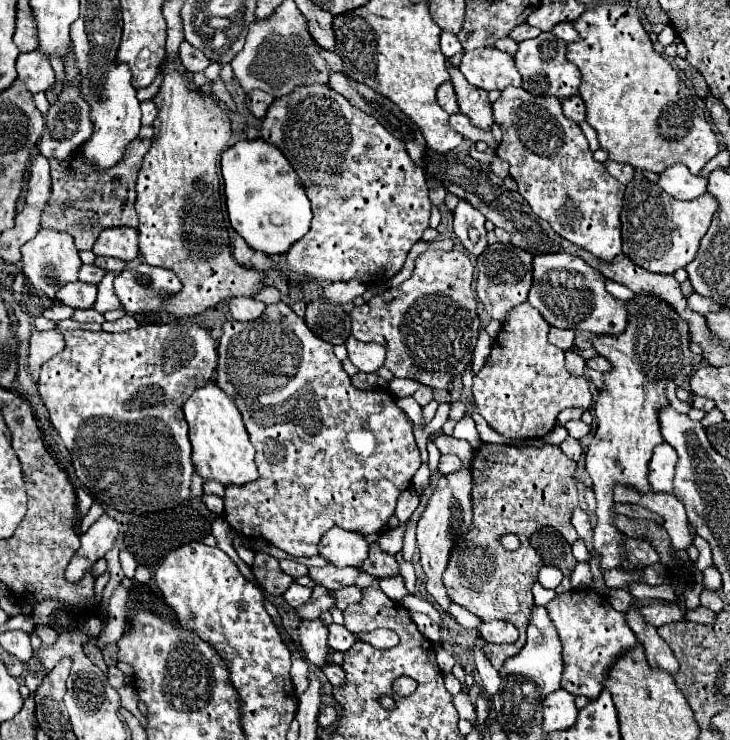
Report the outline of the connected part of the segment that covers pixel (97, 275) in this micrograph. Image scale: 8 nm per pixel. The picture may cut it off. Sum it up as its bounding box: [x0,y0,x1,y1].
[79,264,105,284]

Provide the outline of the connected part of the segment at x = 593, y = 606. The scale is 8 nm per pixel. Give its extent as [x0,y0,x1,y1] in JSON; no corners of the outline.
[545,588,637,700]

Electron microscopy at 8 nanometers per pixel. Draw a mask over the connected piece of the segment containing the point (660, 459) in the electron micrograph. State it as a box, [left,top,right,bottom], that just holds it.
[649,442,679,494]

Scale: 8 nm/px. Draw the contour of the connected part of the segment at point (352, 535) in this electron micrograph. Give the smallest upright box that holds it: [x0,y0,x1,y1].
[319,528,369,568]

